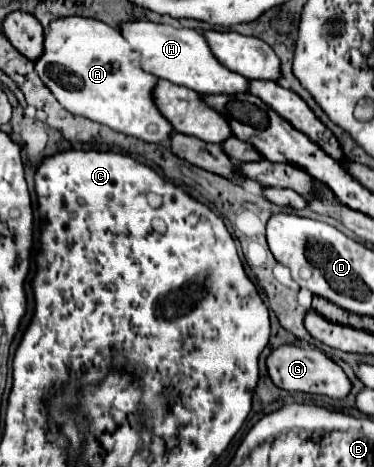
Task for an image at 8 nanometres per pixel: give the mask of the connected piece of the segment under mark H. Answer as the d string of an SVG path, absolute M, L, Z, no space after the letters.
M131 21L123 23L121 35L125 41L131 45L133 51L139 53L139 63L145 71L167 79L175 85L189 87L201 95L205 93L249 93L249 81L235 73L229 71L209 49L207 39L203 33L197 33L193 29L175 29L171 25L155 25L151 21Z

